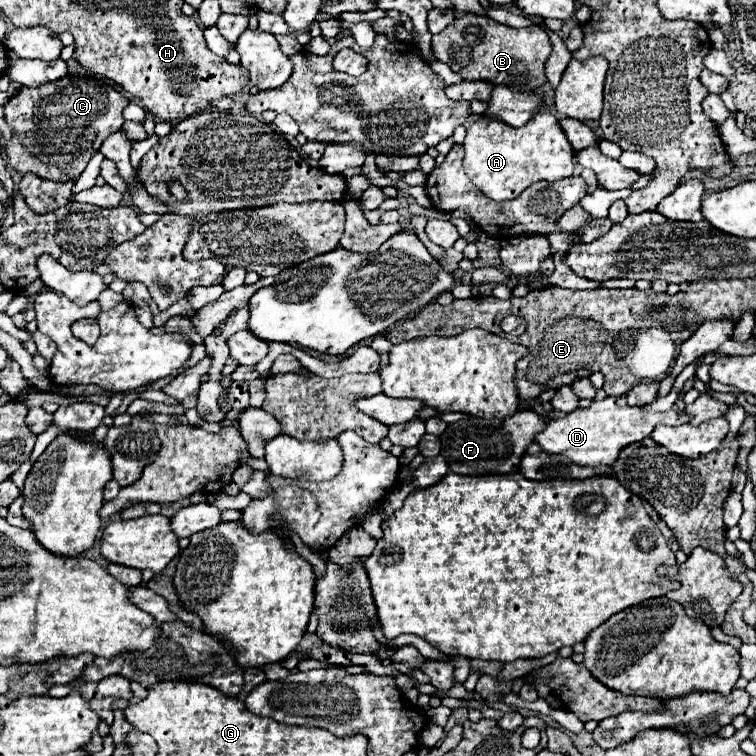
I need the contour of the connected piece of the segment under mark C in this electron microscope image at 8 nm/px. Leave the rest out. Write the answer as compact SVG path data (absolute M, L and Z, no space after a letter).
M68 74L38 88L22 88L4 106L6 122L14 130L6 146L6 158L20 174L34 172L56 182L78 178L100 144L122 128L122 108L126 104L128 98L92 76Z

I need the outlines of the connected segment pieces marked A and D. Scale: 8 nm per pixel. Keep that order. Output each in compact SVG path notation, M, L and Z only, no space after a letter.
M540 112L520 128L512 128L500 122L502 120L498 118L480 116L480 120L468 128L464 140L464 170L474 186L488 198L498 202L512 200L538 180L552 182L572 176L576 166L574 150L554 114Z
M606 396L604 400L594 400L588 408L576 408L564 418L548 420L544 426L544 432L538 432L534 436L534 442L540 444L540 448L548 454L560 454L566 456L570 462L578 466L610 466L618 452L634 442L640 442L650 436L654 426L680 426L686 424L688 416L680 410L668 410L668 412L646 412L636 406L628 406L626 400Z

